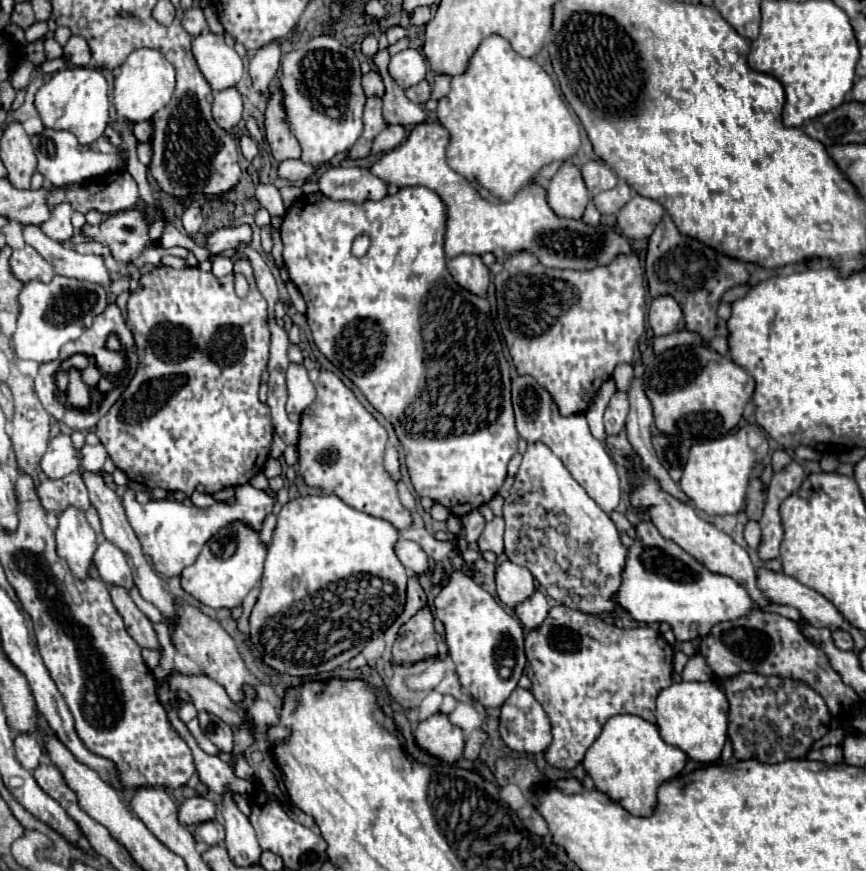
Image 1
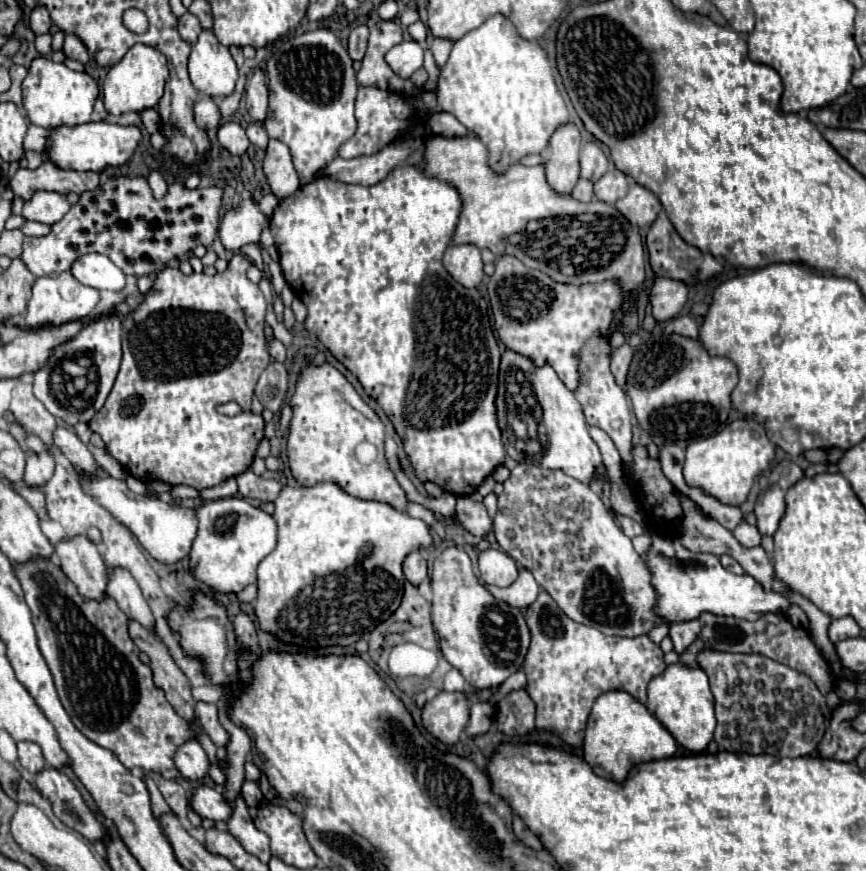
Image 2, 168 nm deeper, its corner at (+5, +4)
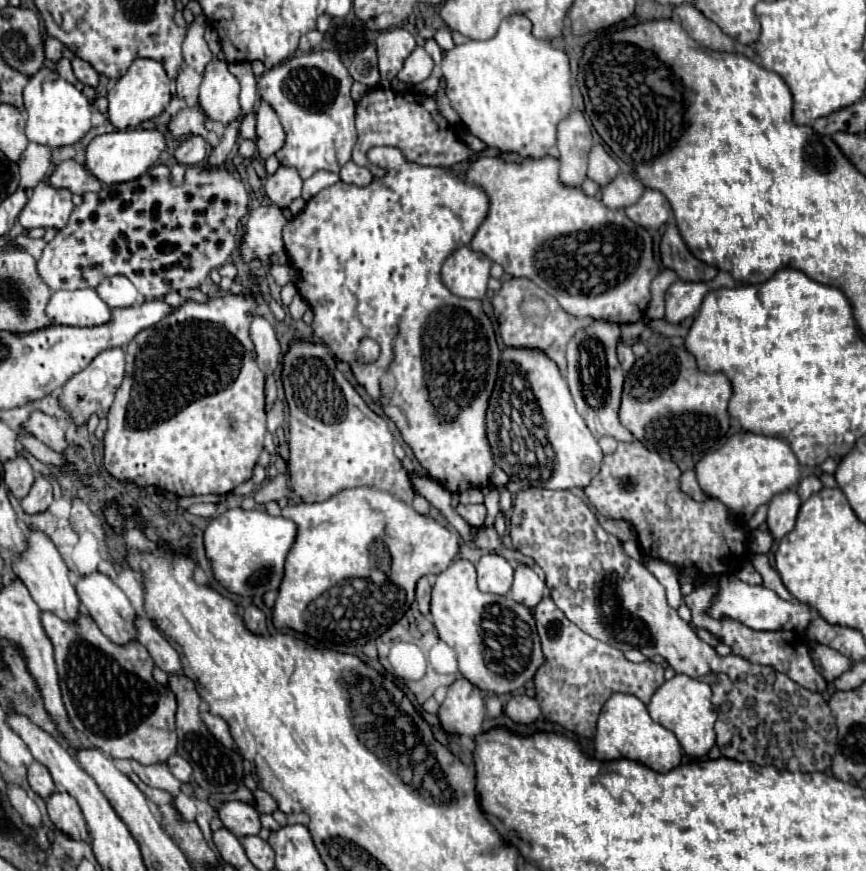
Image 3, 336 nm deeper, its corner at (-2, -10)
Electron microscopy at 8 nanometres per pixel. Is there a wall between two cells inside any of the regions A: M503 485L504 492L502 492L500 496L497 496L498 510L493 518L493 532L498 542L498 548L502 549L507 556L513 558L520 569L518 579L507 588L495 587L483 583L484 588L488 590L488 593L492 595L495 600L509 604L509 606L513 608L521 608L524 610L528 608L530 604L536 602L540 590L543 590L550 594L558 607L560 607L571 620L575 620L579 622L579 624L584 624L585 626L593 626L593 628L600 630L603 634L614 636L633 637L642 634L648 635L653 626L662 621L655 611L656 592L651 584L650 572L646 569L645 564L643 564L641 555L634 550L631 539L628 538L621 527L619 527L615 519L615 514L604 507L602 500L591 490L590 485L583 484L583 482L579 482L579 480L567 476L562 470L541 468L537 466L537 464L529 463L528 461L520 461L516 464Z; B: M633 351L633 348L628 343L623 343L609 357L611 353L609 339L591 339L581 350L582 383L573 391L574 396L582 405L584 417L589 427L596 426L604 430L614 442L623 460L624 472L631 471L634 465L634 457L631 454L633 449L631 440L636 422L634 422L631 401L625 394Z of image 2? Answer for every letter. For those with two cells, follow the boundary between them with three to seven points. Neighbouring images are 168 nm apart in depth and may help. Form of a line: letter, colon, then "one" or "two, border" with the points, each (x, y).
A: two, border (520, 568), (525, 567), (532, 574), (540, 589)
B: two, border (611, 357), (611, 374), (617, 385), (624, 391)

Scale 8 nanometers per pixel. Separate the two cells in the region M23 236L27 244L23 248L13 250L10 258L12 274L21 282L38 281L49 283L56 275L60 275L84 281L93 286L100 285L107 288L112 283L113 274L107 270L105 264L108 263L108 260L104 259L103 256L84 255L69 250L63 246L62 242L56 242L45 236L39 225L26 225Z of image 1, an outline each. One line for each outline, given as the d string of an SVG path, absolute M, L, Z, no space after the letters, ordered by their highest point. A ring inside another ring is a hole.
M26 225L23 236L25 242L31 245L40 256L54 266L56 275L84 281L91 285L108 287L112 283L112 272L109 273L108 260L103 256L84 255L63 246L45 236L39 225Z
M28 244L13 250L10 266L12 274L23 283L30 281L49 283L56 276L54 266Z

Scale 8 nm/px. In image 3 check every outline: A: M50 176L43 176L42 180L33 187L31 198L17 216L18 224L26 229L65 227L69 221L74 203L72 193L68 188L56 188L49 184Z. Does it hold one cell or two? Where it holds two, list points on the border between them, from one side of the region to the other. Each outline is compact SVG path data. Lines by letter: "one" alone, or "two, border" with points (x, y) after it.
A: one

